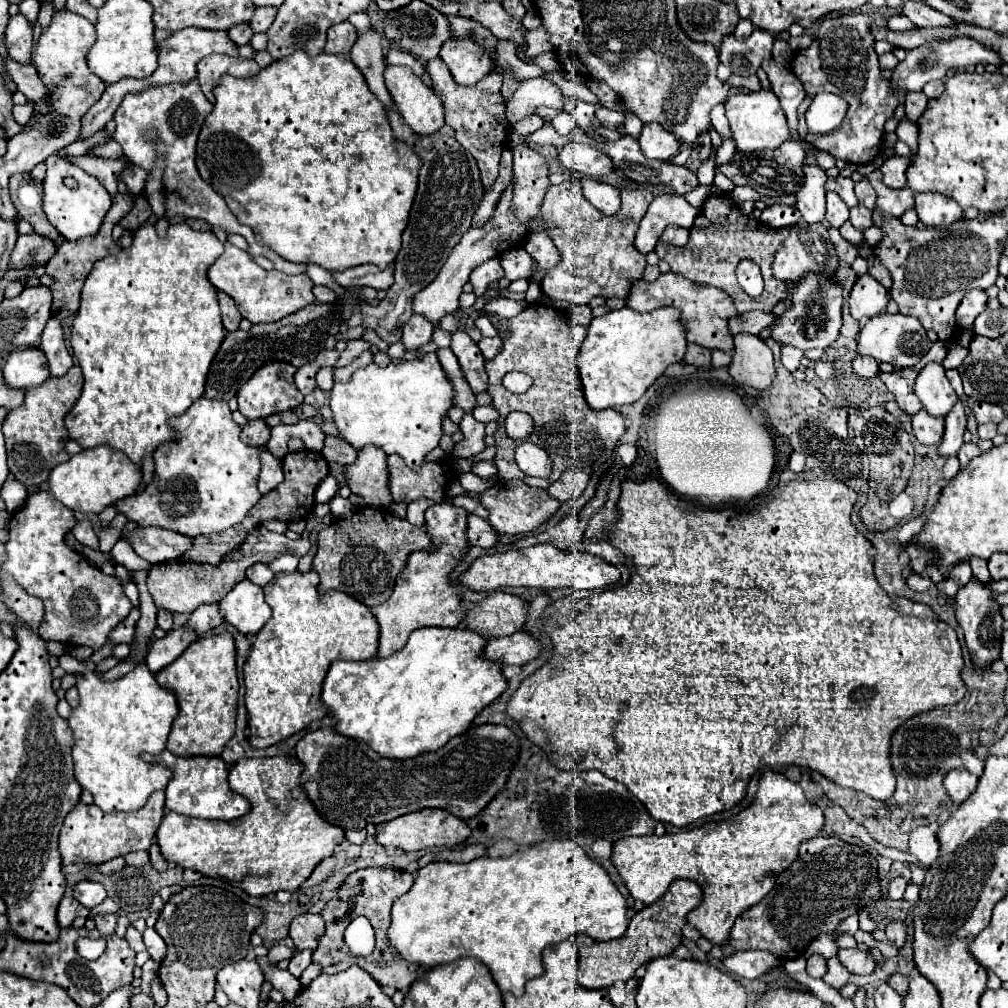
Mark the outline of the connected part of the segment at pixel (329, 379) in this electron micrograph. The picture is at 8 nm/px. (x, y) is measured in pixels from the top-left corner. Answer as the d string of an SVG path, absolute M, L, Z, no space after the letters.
M327 366L327 368L321 368L317 372L317 386L323 390L323 392L329 392L331 386L333 386L333 368Z

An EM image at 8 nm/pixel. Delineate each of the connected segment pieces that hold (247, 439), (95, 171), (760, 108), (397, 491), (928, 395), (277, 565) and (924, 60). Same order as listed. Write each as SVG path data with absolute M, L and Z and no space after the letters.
M251 420L243 430L241 430L241 440L251 446L263 448L271 438L271 428L265 424L265 420Z
M83 154L83 156L67 156L67 160L79 168L83 168L87 174L95 176L107 190L111 196L117 194L117 178L119 174L127 168L130 164L127 158L117 158L117 160L111 160L111 158L97 158L97 156L89 156L89 154Z
M759 90L759 92L749 92L749 94L737 92L727 98L725 108L727 108L731 136L739 152L749 154L749 152L759 152L759 150L775 150L785 140L789 140L785 112L779 104L779 98L771 90Z
M391 454L387 458L389 468L389 492L395 502L413 502L417 498L431 498L441 502L445 486L455 478L451 464L443 462L423 462L419 470L407 468L401 456Z
M929 362L917 374L915 394L931 416L947 416L957 400L957 394L945 376L945 368L937 362Z
M283 554L283 556L279 556L273 564L271 564L271 568L275 570L275 572L291 572L291 570L297 570L297 558L295 556L287 556L287 554Z
M957 36L953 40L931 40L919 48L913 48L907 52L907 58L903 62L897 64L895 72L893 72L893 84L899 84L901 88L907 90L923 90L923 86L929 80L941 80L945 78L947 70L951 68L965 68L965 66L975 66L975 64L995 64L1001 66L1003 60L999 58L997 52L993 52L991 48L983 46L981 42L967 38L967 36Z

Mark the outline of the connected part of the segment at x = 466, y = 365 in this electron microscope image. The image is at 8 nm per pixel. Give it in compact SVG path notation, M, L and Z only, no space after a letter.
M457 330L453 334L451 350L455 352L463 378L471 386L473 394L481 394L487 390L487 372L485 372L485 360L479 350L479 346L467 336L467 332Z

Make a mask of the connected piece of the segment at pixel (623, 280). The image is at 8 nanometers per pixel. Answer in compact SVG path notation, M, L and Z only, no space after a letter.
M567 180L559 186L550 186L539 208L539 214L535 216L535 218L541 218L541 222L545 224L545 232L553 238L555 246L561 252L561 262L547 272L541 282L541 289L546 296L557 298L557 300L567 300L571 304L589 304L595 296L625 298L631 284L641 278L647 266L645 256L635 252L633 240L635 240L637 226L653 200L653 194L647 188L623 188L623 200L621 200L619 212L613 216L607 216L601 210L597 210L591 202L587 202L583 192L581 194L579 192L581 192L579 180Z

